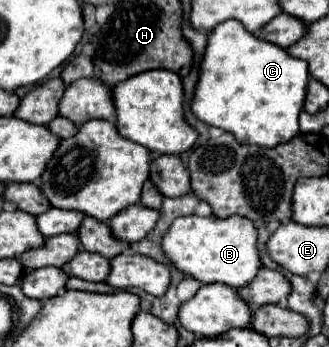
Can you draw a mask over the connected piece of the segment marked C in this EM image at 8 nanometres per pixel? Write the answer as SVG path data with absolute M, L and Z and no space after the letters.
M236 19L216 25L206 41L190 111L210 127L232 133L240 143L276 147L294 139L308 87L308 63L290 57L282 47L244 31Z

